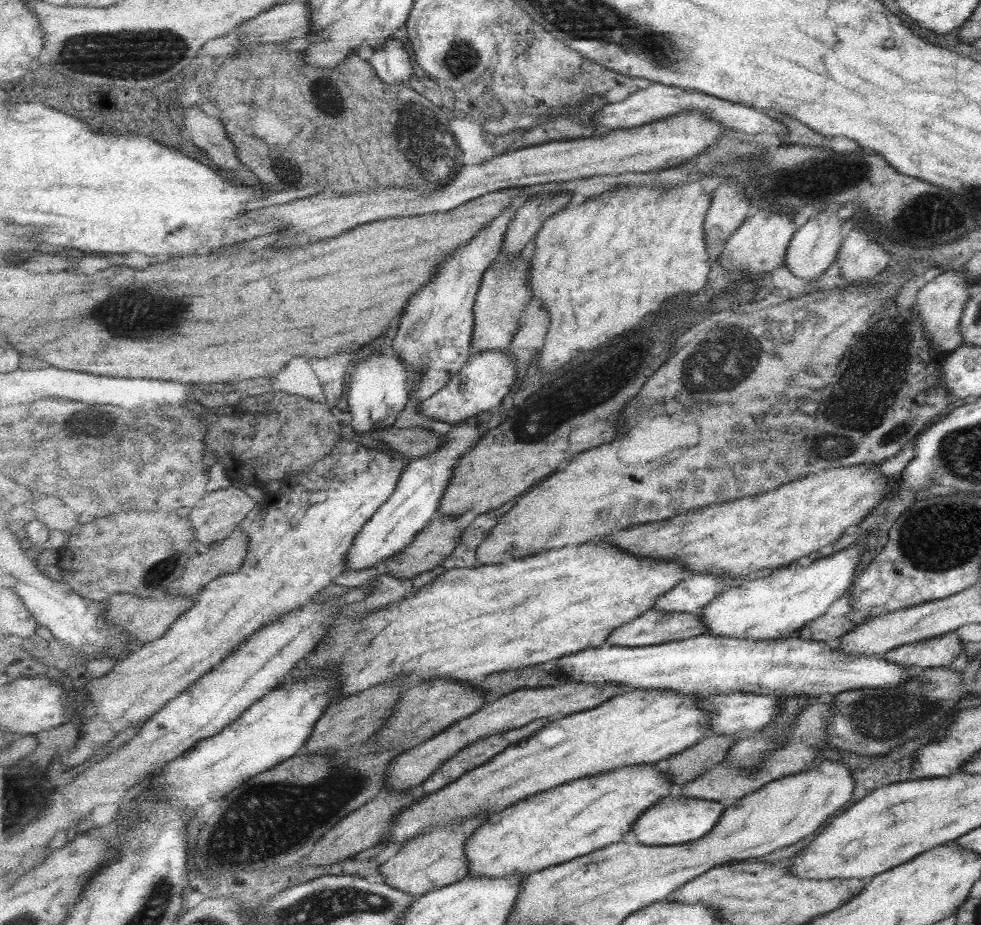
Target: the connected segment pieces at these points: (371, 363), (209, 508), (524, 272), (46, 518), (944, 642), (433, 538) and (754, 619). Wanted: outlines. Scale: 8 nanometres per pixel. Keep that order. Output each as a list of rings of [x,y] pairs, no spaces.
[[[375,354],[361,360],[351,374],[348,387],[348,406],[355,433],[365,434],[393,426],[411,398],[411,372],[399,355]]]
[[[237,483],[205,494],[192,508],[188,519],[196,537],[205,544],[225,540],[258,505]]]
[[[534,244],[528,245],[519,256],[505,256],[502,253],[484,274],[482,288],[479,289],[474,306],[473,353],[505,351],[520,331],[522,312],[525,312],[528,302],[534,298],[530,287],[530,260],[534,253],[533,248]]]
[[[51,496],[39,500],[39,506],[35,510],[37,510],[37,518],[50,529],[71,530],[79,526],[79,514],[67,508],[61,500],[56,500]]]
[[[947,632],[886,650],[882,658],[891,664],[909,666],[918,670],[926,667],[947,666],[953,662],[961,650],[963,650],[963,643],[956,637],[956,634]]]
[[[438,515],[433,521],[415,537],[407,549],[399,551],[385,561],[388,574],[397,579],[411,579],[419,574],[427,573],[441,567],[448,556],[455,551],[455,547],[462,539],[463,530],[459,530],[459,517],[451,515]]]
[[[871,535],[861,537],[856,543],[819,558],[805,568],[788,565],[773,570],[769,577],[743,580],[737,588],[727,590],[705,609],[699,610],[709,629],[707,634],[755,640],[785,639],[796,635],[807,622],[825,614],[834,600],[843,598],[851,586],[861,553],[871,538]]]

